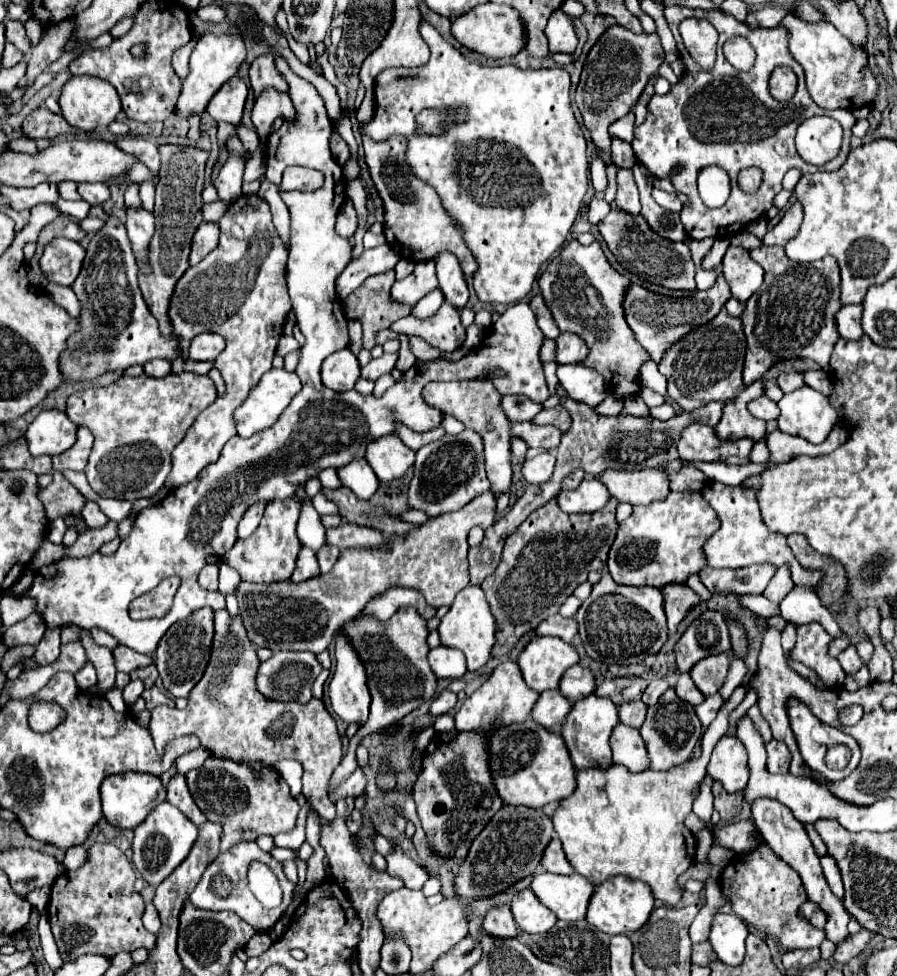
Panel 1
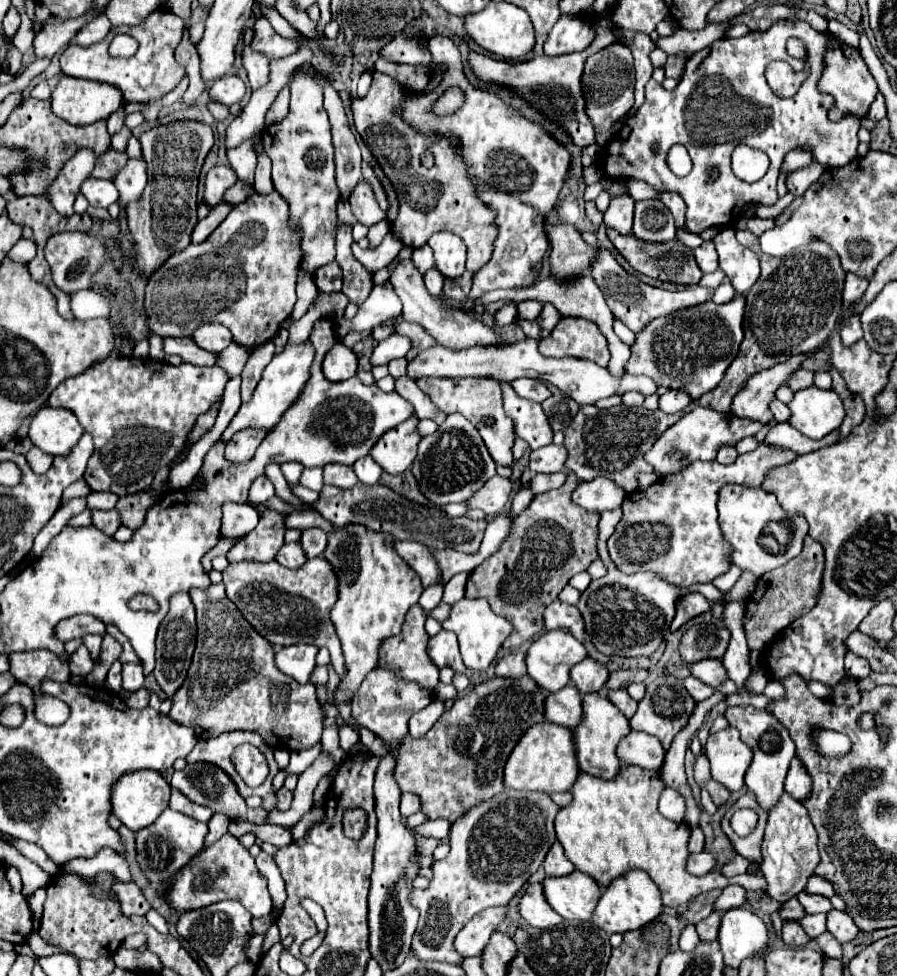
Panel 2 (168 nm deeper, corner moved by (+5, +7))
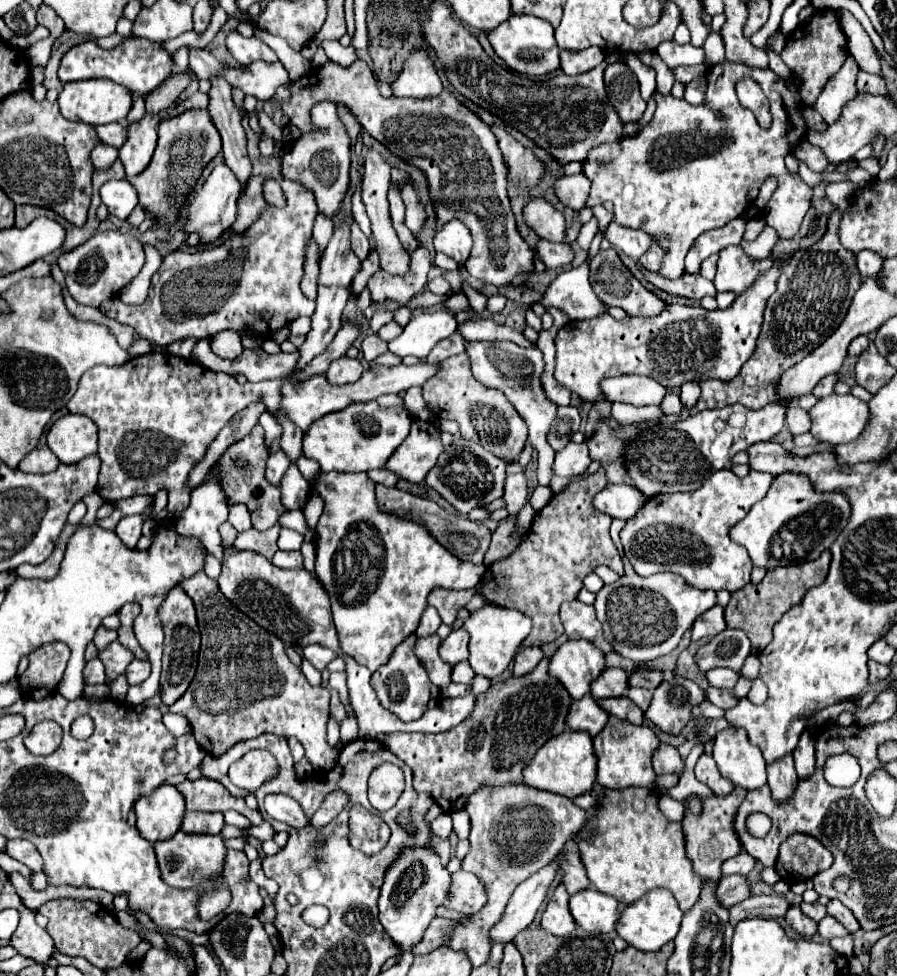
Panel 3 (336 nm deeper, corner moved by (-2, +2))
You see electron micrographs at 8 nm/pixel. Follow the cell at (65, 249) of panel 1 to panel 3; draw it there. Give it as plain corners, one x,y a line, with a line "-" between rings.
119,230
97,232
93,238
73,248
71,252
63,252
57,260
69,294
85,306
99,306
103,300
115,298
119,290
129,284
145,264
145,254
141,242
133,234
121,234

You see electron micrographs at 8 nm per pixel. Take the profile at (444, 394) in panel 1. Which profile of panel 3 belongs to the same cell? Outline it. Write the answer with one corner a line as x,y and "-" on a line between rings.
457,354
441,362
441,374
433,376
433,380
427,380
423,384
423,398
435,412
435,416
459,422
463,438
475,440
477,434
477,442
483,442
487,450
491,450
505,462
515,462
527,442
527,426
521,420
521,416
515,412
515,408
501,392
491,390
473,378
465,354

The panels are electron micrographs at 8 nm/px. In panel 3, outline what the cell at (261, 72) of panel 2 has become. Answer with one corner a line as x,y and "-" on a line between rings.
237,32
227,36
227,48
233,54
233,58
243,66
249,66
257,60
263,60
267,64
279,62
277,54
267,44
263,44
259,38
243,38

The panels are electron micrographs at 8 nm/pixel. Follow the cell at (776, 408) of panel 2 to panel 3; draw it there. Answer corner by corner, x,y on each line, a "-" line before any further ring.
789,406
785,412
785,422
791,430
791,434
805,434
809,432
809,414
805,410
801,410
799,406

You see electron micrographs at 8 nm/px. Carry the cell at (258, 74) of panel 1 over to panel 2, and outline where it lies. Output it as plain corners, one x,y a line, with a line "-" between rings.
258,17
254,21
254,49
268,55
268,59
288,57
300,49
300,39
286,39
278,35
266,17

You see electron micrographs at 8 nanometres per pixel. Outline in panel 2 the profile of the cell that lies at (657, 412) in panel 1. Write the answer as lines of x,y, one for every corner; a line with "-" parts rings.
666,391
660,395
660,409
664,413
680,413
686,411
692,399
686,395
686,391

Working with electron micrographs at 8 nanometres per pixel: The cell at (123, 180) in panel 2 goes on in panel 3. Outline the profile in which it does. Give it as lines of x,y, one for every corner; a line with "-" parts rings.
143,116
139,124
129,126
129,138
119,148
119,158
127,176
137,176
149,166
157,144
157,124
159,116

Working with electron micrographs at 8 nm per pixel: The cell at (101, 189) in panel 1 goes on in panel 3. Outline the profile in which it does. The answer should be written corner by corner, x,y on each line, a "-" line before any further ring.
109,180
101,186
99,194
109,214
121,220
127,220
131,210
137,206
137,192
127,180

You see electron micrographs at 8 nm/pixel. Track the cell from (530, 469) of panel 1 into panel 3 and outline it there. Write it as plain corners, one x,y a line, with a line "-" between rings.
569,442
561,452
555,454
553,472
557,476
579,476
591,464
587,444

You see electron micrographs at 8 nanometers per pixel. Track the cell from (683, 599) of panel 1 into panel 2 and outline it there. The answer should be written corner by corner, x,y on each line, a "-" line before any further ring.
690,593
690,595
686,595
684,599
678,601
676,617
674,617
670,629
678,631
686,621
690,621
690,619
702,615
702,613
708,613
708,611
712,611
712,603
700,593

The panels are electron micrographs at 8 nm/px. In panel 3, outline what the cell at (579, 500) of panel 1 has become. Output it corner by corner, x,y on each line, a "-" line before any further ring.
607,484
607,488
593,498
595,510
621,520
633,518
643,504
645,498
641,496
641,492
637,492
635,486
627,486
627,484

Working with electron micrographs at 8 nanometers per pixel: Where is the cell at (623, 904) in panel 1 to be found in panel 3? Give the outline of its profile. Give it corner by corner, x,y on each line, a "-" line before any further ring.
653,888
651,892
643,894
639,900
635,900
633,904
629,904
621,910
621,918
615,924
615,932
631,946
641,948
645,952
655,952
665,942
669,942
677,936
681,918
683,918
683,912
679,910
675,896
671,892
667,892
665,888

